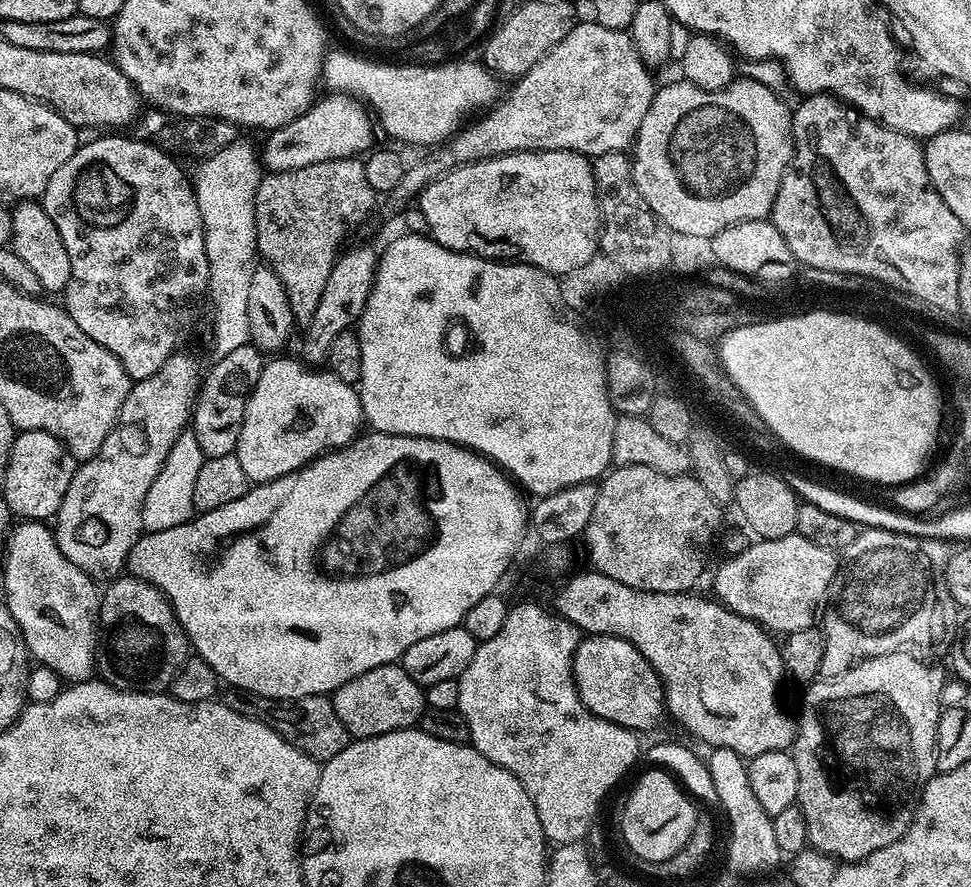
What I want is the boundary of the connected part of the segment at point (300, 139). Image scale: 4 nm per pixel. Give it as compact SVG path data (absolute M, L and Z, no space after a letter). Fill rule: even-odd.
M343 92L327 95L321 95L311 108L291 120L286 127L273 128L267 133L268 141L264 144L264 152L262 148L262 164L268 172L298 170L314 162L338 158L356 158L373 147L374 120L369 109L355 95Z

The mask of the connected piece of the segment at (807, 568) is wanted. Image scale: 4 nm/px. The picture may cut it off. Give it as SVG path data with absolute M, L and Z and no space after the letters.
M805 536L757 539L745 552L737 551L716 572L715 599L725 608L754 620L769 633L787 634L813 627L828 587L838 575L838 556Z

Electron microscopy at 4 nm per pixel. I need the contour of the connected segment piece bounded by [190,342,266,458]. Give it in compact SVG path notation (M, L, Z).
M251 342L224 352L221 357L209 372L203 373L200 390L196 394L196 403L192 406L190 430L198 440L198 446L202 446L205 458L222 458L235 453L238 434L242 430L245 402L245 397L242 392L240 396L236 384L242 383L244 379L255 382L258 374L262 374L266 363L260 349Z

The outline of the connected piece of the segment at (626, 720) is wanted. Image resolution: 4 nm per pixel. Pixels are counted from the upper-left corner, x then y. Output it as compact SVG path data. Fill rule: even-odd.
M585 635L572 658L572 677L580 700L598 718L606 718L623 728L643 734L666 712L664 686L660 675L629 640L617 636Z

